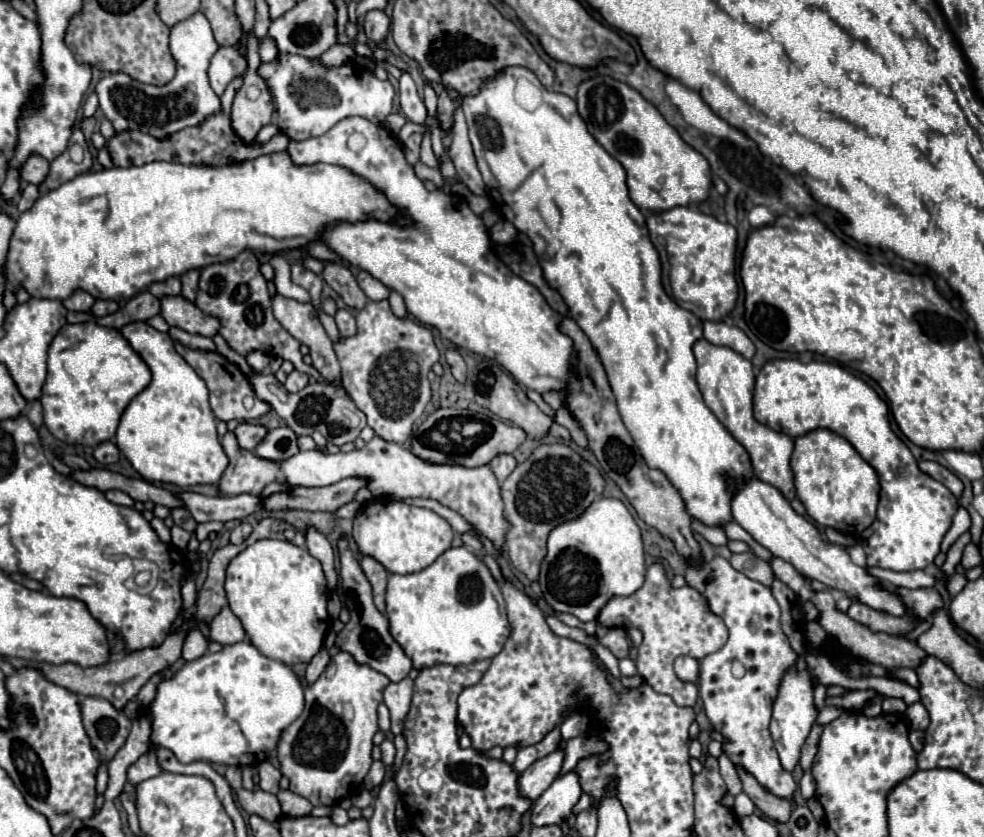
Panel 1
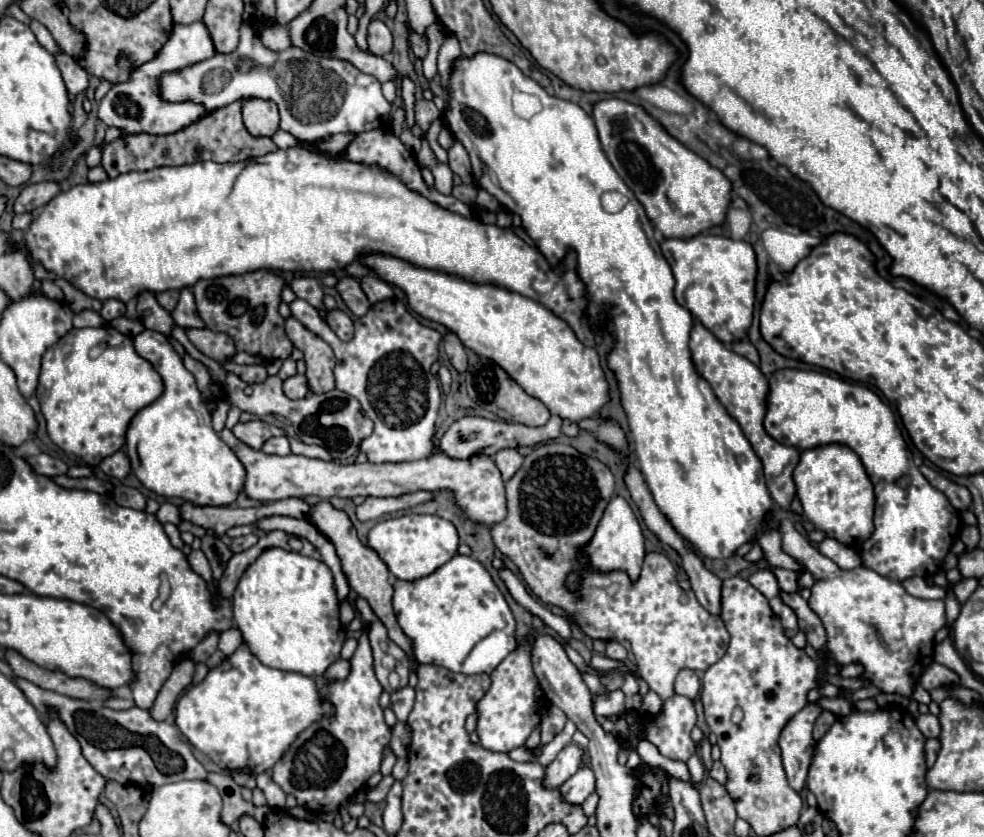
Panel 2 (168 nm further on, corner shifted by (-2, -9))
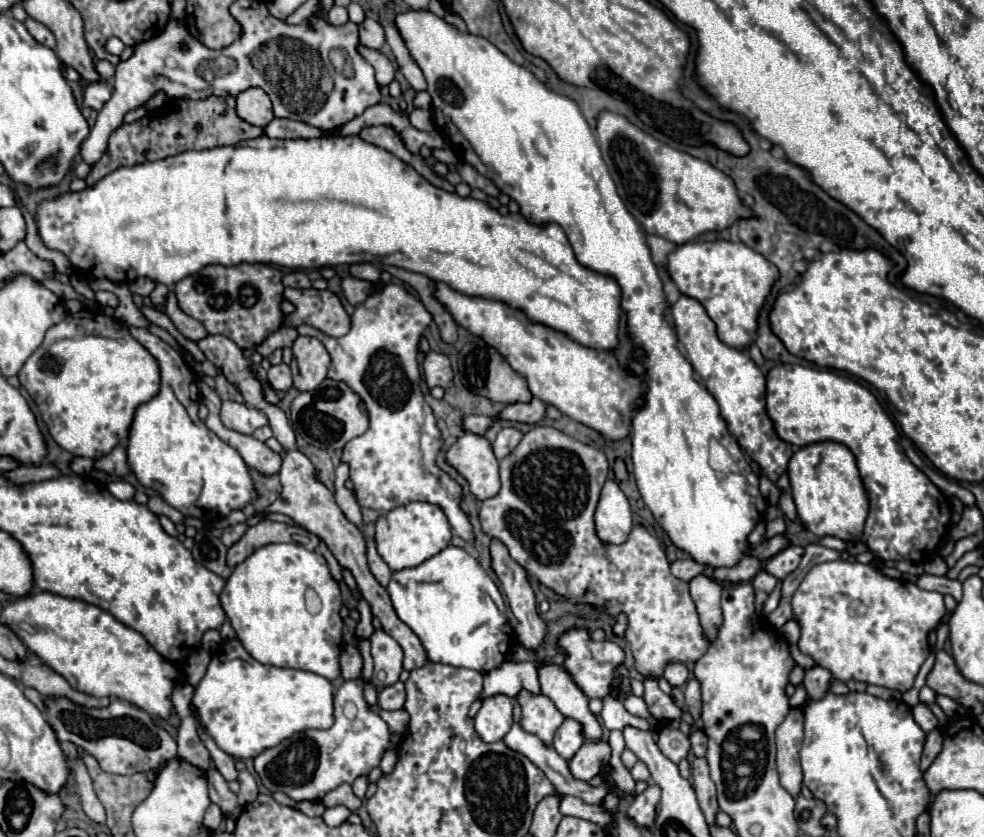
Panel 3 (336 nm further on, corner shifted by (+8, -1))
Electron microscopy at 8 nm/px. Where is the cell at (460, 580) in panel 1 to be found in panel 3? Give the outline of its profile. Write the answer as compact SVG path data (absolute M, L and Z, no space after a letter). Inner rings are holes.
M448 546L440 554L422 562L420 566L394 572L386 590L392 598L398 618L420 638L428 660L450 664L450 666L472 668L482 674L490 672L492 668L508 660L514 630L510 628L504 600L496 584L482 570L480 562L472 554L468 554L464 548Z

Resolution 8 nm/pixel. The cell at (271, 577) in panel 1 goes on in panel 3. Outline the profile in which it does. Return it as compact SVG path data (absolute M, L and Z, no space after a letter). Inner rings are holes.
M294 542L266 544L232 570L220 594L220 602L236 638L258 662L308 670L328 680L340 676L338 652L342 644L342 598L320 552L310 552ZM306 588L312 588L316 614L306 610Z

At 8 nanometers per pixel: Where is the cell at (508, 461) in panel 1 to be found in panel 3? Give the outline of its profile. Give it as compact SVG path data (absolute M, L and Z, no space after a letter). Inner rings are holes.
M504 428L504 430L500 430L498 436L496 436L496 440L492 442L494 456L496 456L498 460L506 458L506 456L518 446L520 438L522 438L522 432L518 432L518 430L514 430L514 428Z

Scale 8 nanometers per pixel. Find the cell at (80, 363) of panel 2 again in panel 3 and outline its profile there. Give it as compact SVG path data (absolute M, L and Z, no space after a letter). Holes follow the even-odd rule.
M90 308L68 314L60 324L52 326L46 332L40 348L24 362L18 378L38 404L42 420L54 442L72 456L84 456L92 460L106 456L128 436L136 406L148 402L160 390L160 370L152 354L140 342L136 342L128 334L128 328L118 320Z

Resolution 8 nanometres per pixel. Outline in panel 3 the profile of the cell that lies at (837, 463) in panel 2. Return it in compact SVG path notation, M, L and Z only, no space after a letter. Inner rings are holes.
M816 442L802 446L788 462L788 476L797 515L816 536L836 536L858 542L868 516L868 498L860 480L854 454L838 442Z

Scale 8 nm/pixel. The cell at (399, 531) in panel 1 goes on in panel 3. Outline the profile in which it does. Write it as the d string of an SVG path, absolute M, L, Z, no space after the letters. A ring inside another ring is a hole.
M408 502L398 506L376 520L376 548L384 562L396 572L422 564L424 560L442 552L452 538L452 528L448 524L442 508L428 502Z

